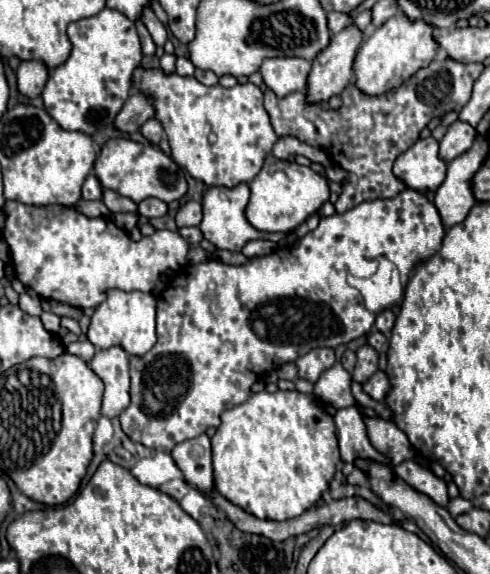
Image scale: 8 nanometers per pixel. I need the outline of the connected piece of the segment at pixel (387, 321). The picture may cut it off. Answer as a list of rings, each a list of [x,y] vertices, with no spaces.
[[[386,309],[386,311],[382,311],[382,313],[378,313],[376,315],[376,329],[380,331],[380,333],[390,333],[392,331],[392,327],[394,327],[394,321],[396,321],[396,315],[390,311],[390,309]]]

